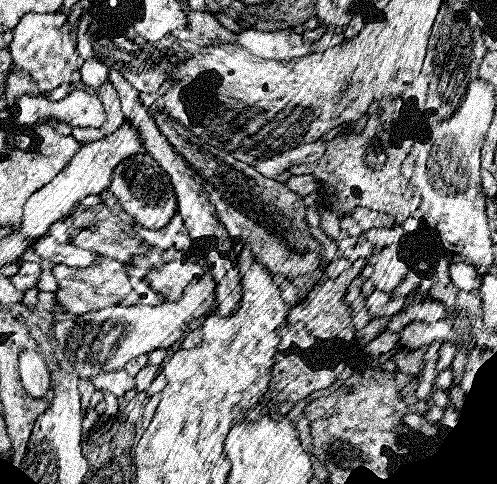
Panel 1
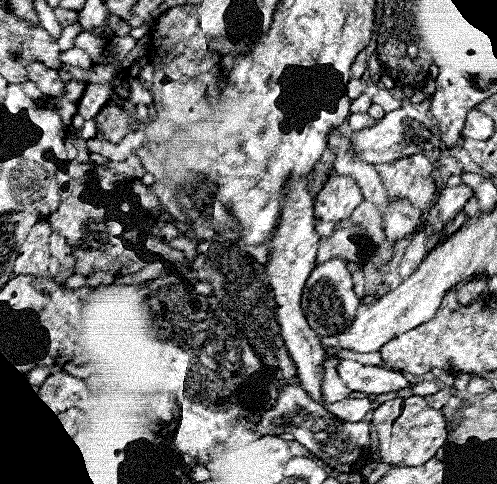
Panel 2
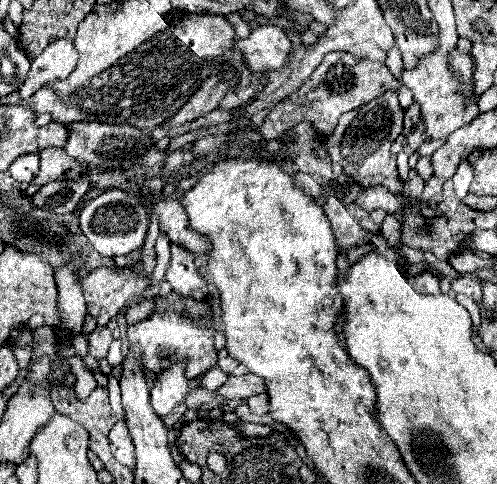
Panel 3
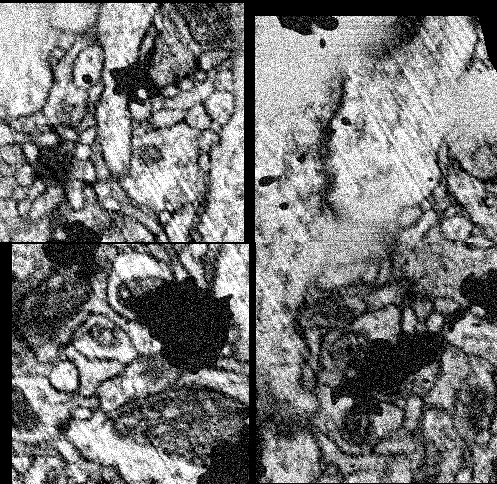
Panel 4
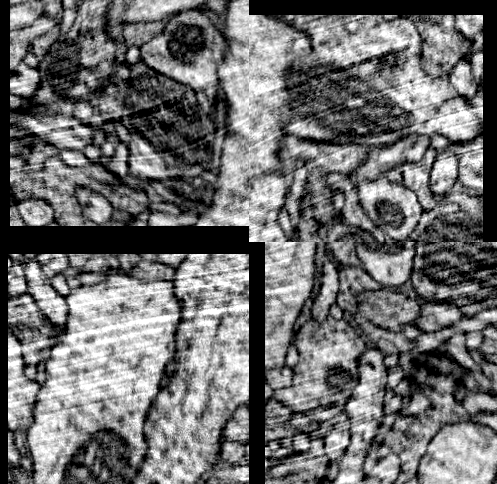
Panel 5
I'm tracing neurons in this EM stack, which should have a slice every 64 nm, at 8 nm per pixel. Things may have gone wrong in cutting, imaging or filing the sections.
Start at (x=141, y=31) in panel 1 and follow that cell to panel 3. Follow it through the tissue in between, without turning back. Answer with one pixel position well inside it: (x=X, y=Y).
(x=59, y=60)

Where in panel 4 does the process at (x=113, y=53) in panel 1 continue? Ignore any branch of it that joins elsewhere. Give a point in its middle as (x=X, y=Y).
(x=25, y=407)

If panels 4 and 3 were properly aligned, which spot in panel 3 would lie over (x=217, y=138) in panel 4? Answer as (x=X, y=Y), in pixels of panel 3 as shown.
(x=235, y=356)

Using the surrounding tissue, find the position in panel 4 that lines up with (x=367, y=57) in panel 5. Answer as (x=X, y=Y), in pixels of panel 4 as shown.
(x=178, y=477)

